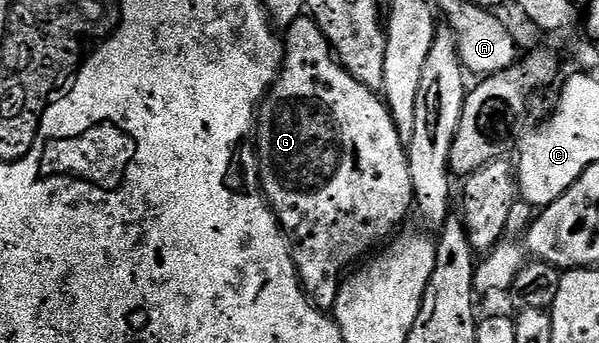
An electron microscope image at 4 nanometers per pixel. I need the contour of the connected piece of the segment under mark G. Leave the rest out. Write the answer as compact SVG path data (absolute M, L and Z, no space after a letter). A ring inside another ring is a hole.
M301 17L295 19L286 28L285 35L288 36L283 36L282 39L284 66L280 68L280 74L276 76L276 80L268 88L268 94L264 96L258 108L258 118L254 128L254 150L260 168L260 189L268 201L268 206L272 208L272 212L279 219L280 228L287 235L289 243L292 244L292 260L300 278L300 286L304 288L306 297L315 307L319 307L321 311L328 313L335 308L336 298L340 292L340 284L345 278L346 272L353 266L351 263L355 259L361 258L360 260L363 260L369 252L379 248L397 230L395 227L407 217L408 211L410 215L413 210L414 200L412 197L412 182L410 181L410 165L408 164L406 145L400 139L398 129L392 120L392 114L388 112L388 106L384 104L383 98L366 85L362 85L362 81L355 79L340 64L335 51L330 45L330 41L322 33L320 26L310 17Z

